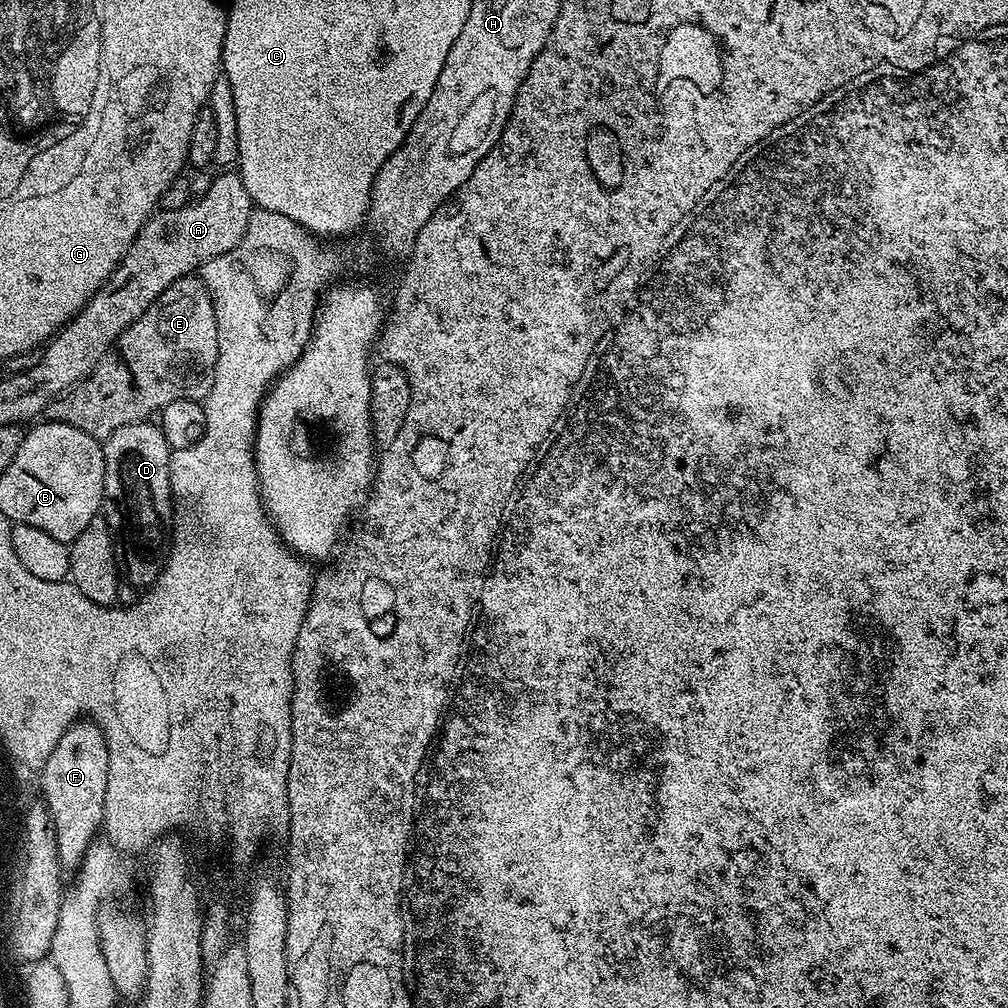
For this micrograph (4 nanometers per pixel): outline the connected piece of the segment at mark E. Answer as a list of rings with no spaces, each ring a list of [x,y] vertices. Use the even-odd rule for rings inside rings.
[[[199,275],[184,276],[175,280],[133,324],[114,342],[114,346],[98,362],[95,370],[68,392],[48,403],[48,420],[57,420],[66,426],[78,426],[95,440],[103,442],[130,422],[142,422],[155,417],[175,400],[203,401],[214,382],[214,366],[218,362],[218,322],[214,302],[208,287]]]

